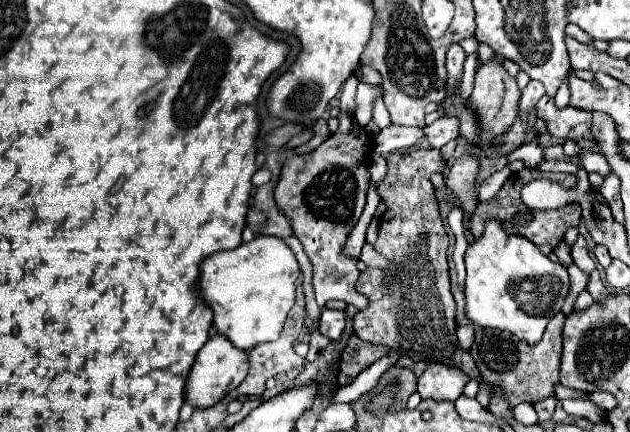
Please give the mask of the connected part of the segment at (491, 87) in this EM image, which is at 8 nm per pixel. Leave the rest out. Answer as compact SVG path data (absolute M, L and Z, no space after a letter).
M497 54L489 62L479 64L477 74L475 74L475 88L473 88L473 94L469 98L469 104L475 110L475 114L479 118L479 124L483 128L481 136L487 136L487 140L489 140L489 138L495 138L501 132L505 132L505 128L517 118L519 94L521 94L521 90L517 88L515 78L509 76L509 72L503 68Z

